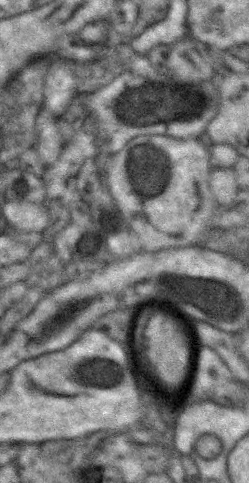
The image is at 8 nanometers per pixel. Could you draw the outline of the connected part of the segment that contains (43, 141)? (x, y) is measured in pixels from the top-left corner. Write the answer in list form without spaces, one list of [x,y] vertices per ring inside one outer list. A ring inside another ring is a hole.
[[[44,107],[40,110],[36,119],[36,143],[44,165],[52,165],[60,156],[64,141],[58,127],[58,119],[49,113]]]

